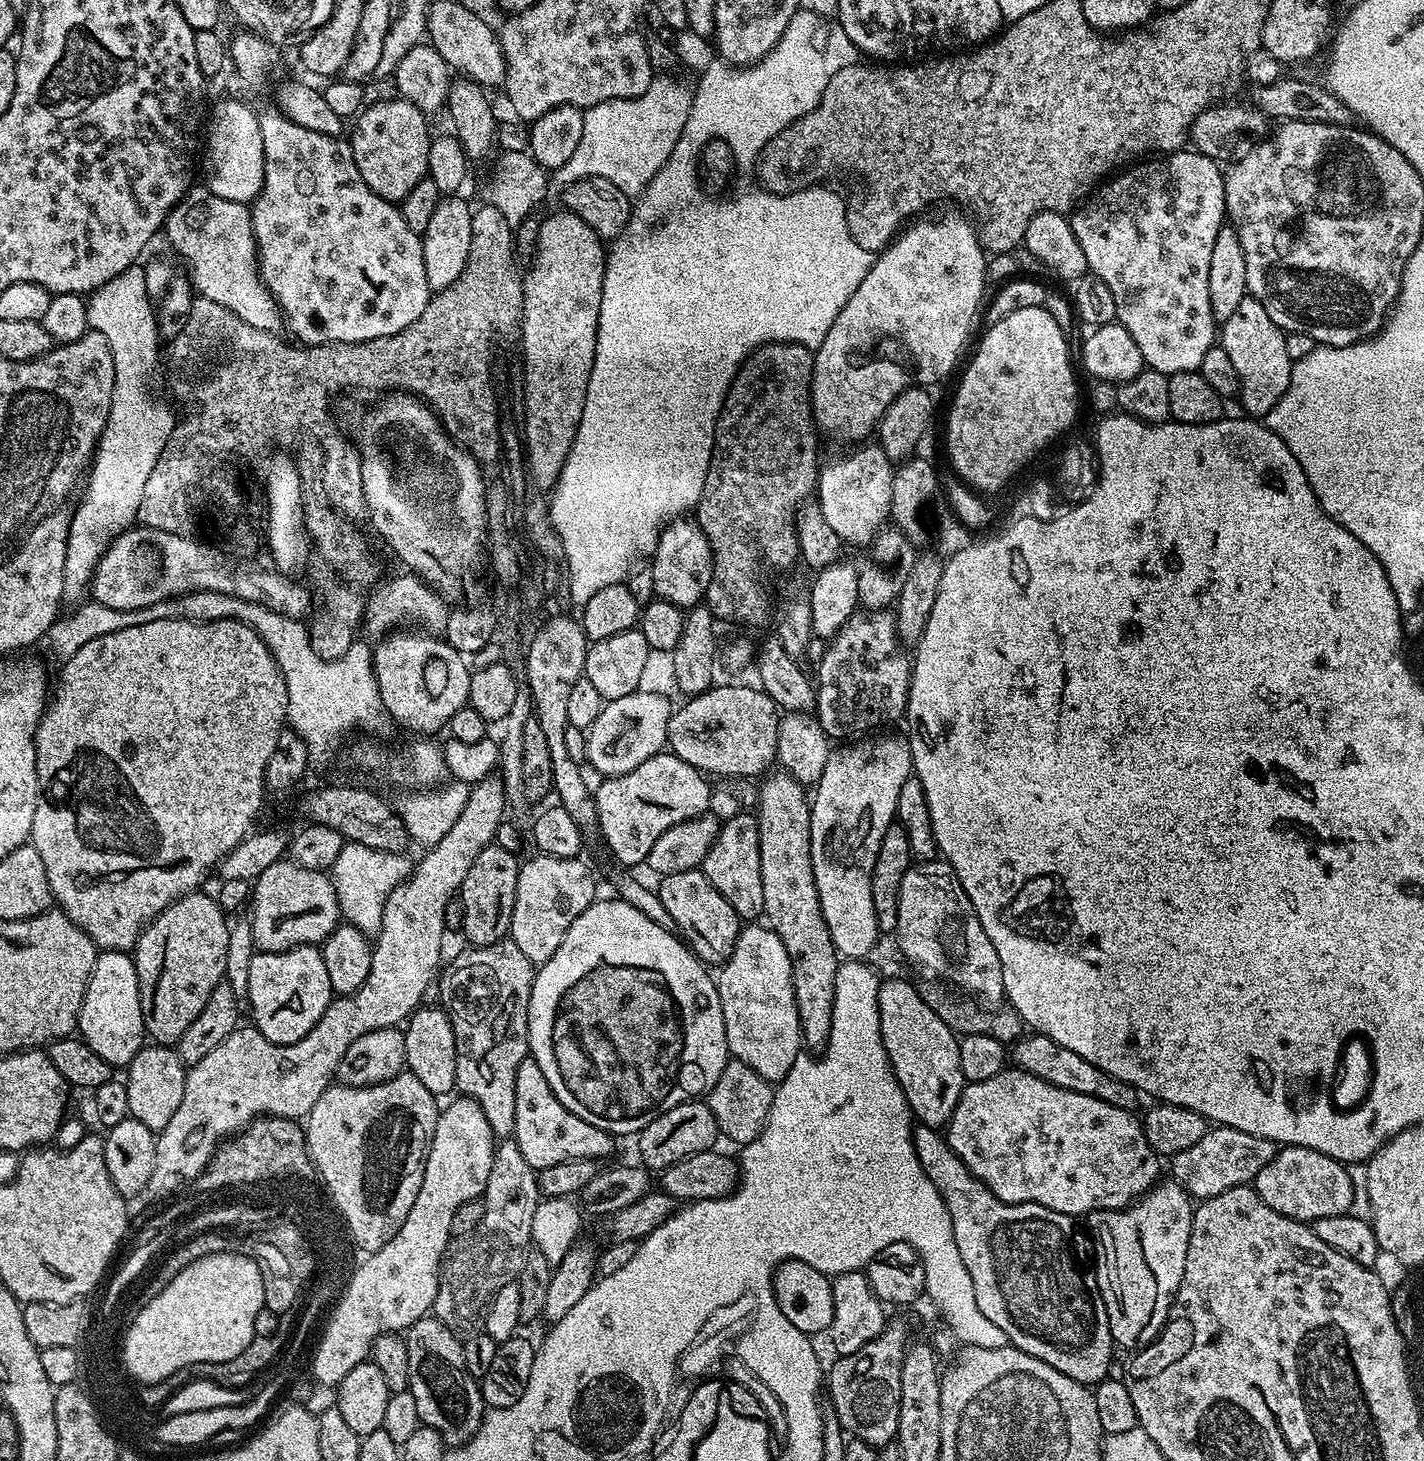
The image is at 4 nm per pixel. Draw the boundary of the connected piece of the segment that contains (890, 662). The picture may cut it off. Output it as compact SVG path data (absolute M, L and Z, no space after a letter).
M858 610L848 619L846 626L831 637L829 644L832 645L820 660L820 684L818 680L814 709L824 733L833 741L844 742L861 734L887 729L884 727L895 720L903 721L908 711L908 688L912 685L912 660L909 653L907 656L900 649L902 641L896 632L895 615L888 610Z

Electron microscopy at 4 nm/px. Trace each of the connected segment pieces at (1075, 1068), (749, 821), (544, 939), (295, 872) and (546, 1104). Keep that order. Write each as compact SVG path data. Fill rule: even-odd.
M1024 1034L1010 1048L1010 1060L1023 1072L1034 1074L1054 1086L1062 1086L1062 1090L1074 1090L1078 1094L1090 1094L1090 1098L1102 1098L1102 1102L1110 1102L1110 1106L1135 1109L1138 1093L1126 1082L1106 1074L1106 1070L1098 1070L1094 1062L1086 1062L1074 1050L1066 1050L1066 1046L1058 1046L1050 1038L1039 1034Z
M740 810L736 816L725 819L710 846L702 865L704 877L734 906L741 921L752 922L764 915L762 902L762 858L758 822L751 811Z
M532 854L520 865L510 938L534 966L545 964L562 946L566 930L597 899L596 876L584 858L554 858Z
M288 858L274 862L255 879L250 892L251 908L254 942L261 952L285 952L303 944L323 945L342 920L331 875L306 870Z
M531 1058L520 1063L514 1078L514 1126L514 1139L518 1150L522 1150L522 1158L526 1158L526 1162L537 1170L570 1158L596 1160L606 1155L614 1143L611 1132L590 1126L590 1122L582 1122L578 1114L566 1110L566 1106L558 1102L550 1090L550 1082L546 1082L546 1074L542 1074L542 1066Z

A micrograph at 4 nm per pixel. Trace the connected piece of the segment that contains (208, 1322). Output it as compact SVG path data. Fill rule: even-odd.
M212 1252L209 1256L200 1256L197 1260L192 1260L164 1289L159 1293L158 1291L153 1295L152 1300L146 1302L142 1307L142 1314L140 1319L136 1320L133 1325L126 1328L123 1333L126 1338L126 1366L132 1367L133 1370L140 1375L140 1379L146 1379L148 1383L151 1380L159 1379L162 1375L168 1375L173 1368L191 1368L195 1369L198 1364L230 1364L242 1354L242 1350L246 1350L254 1336L257 1335L256 1319L259 1318L261 1309L264 1305L264 1285L265 1273L258 1267L257 1261L251 1255L246 1257L240 1252Z

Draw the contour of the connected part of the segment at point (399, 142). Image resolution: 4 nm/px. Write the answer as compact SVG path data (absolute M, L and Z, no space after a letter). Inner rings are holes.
M397 98L390 101L380 101L377 104L365 107L355 117L356 129L350 132L350 143L354 162L358 166L358 174L366 178L366 186L374 190L384 200L399 202L418 186L420 180L428 176L428 155L433 139L433 133L428 133L429 117L418 106L414 106L408 100Z

